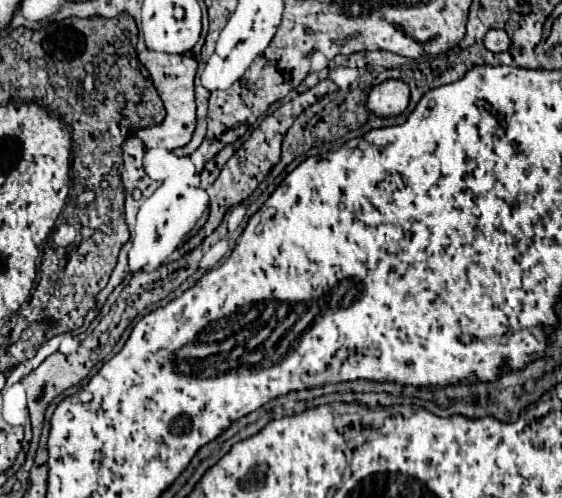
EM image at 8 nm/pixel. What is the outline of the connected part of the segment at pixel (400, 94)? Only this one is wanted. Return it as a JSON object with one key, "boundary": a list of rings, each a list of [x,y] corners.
{"boundary":[[[384,80],[370,90],[368,110],[376,116],[396,116],[402,114],[410,100],[410,88],[402,80]]]}

